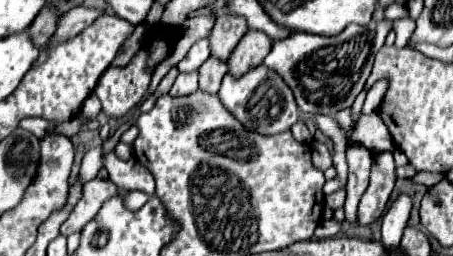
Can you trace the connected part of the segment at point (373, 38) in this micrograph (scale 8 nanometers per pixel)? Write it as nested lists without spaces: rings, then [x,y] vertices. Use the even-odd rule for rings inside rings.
[[[370,21],[368,25],[348,25],[334,37],[312,33],[294,33],[282,41],[274,41],[264,65],[280,73],[286,85],[294,91],[300,111],[312,115],[334,115],[352,107],[358,93],[372,71],[372,63],[388,33],[394,29],[390,21]]]

